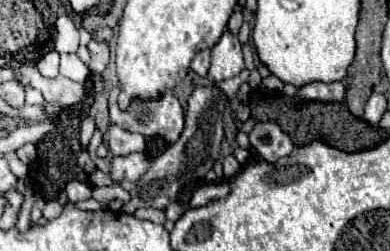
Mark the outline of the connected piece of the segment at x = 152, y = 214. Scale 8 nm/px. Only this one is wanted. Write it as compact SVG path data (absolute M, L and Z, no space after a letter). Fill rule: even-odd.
M147 207L147 209L139 209L139 211L135 211L133 215L135 215L137 219L149 219L149 221L153 221L153 223L165 223L165 213L159 211L159 209L151 209L151 207Z

